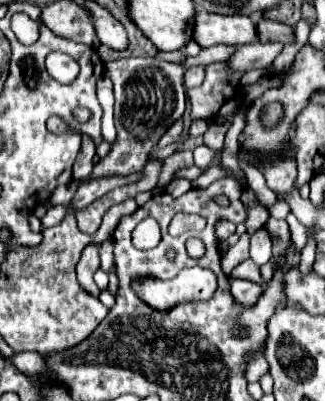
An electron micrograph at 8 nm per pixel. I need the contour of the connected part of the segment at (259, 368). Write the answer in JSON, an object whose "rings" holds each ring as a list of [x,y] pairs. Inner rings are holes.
{"rings":[[[253,354],[249,360],[249,372],[247,372],[247,380],[249,382],[259,382],[259,378],[269,370],[269,364],[265,360],[265,356],[261,354]]]}

